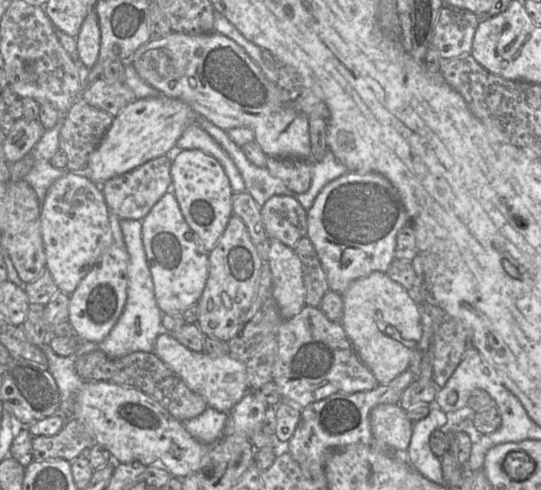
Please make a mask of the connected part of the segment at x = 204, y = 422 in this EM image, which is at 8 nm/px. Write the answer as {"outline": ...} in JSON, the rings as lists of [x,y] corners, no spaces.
{"outline":[[[208,407],[201,415],[183,423],[194,438],[207,445],[214,445],[224,436],[228,414]]]}

